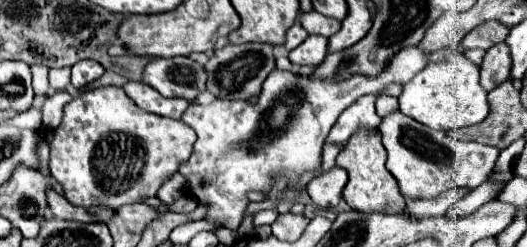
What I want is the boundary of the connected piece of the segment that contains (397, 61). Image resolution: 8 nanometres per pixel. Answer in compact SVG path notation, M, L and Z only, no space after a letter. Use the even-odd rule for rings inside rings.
M420 45L404 47L402 51L398 51L390 57L390 63L386 63L388 67L384 67L382 73L350 75L350 79L344 79L342 83L330 83L330 79L312 79L306 75L292 73L292 71L274 69L268 75L268 79L264 81L264 91L260 93L260 97L254 103L250 103L250 101L212 101L208 105L190 103L190 107L182 115L182 121L196 131L198 139L194 143L192 157L186 163L182 163L182 167L178 167L178 171L188 181L190 195L200 205L206 207L204 219L210 223L222 223L224 227L238 231L238 227L246 215L246 209L250 205L248 195L262 193L266 199L270 199L274 187L280 181L286 181L286 187L276 197L278 205L282 205L282 203L292 205L296 201L296 197L300 195L300 189L296 189L298 179L304 173L314 173L320 169L322 145L324 145L324 139L326 139L330 127L336 123L338 115L362 95L370 95L370 93L378 95L378 91L382 91L382 87L388 87L390 83L400 83L400 85L408 83L428 63L428 55L430 53L422 51Z

